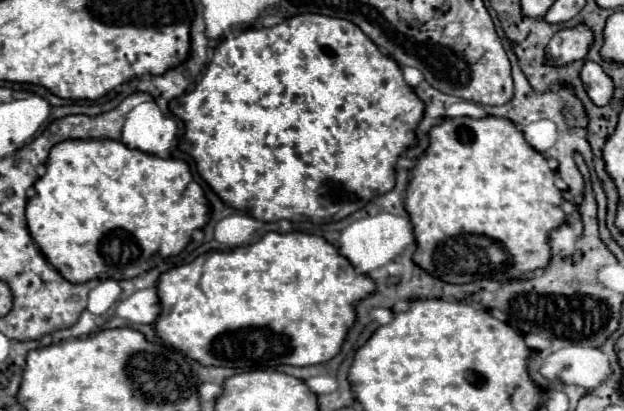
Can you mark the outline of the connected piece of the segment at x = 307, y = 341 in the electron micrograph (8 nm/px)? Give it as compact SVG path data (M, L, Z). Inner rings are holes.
M266 232L254 244L212 250L196 260L160 274L156 292L160 314L154 322L158 338L202 366L268 370L280 364L312 366L338 354L348 328L354 324L352 302L374 292L374 282L356 274L346 258L320 236Z

